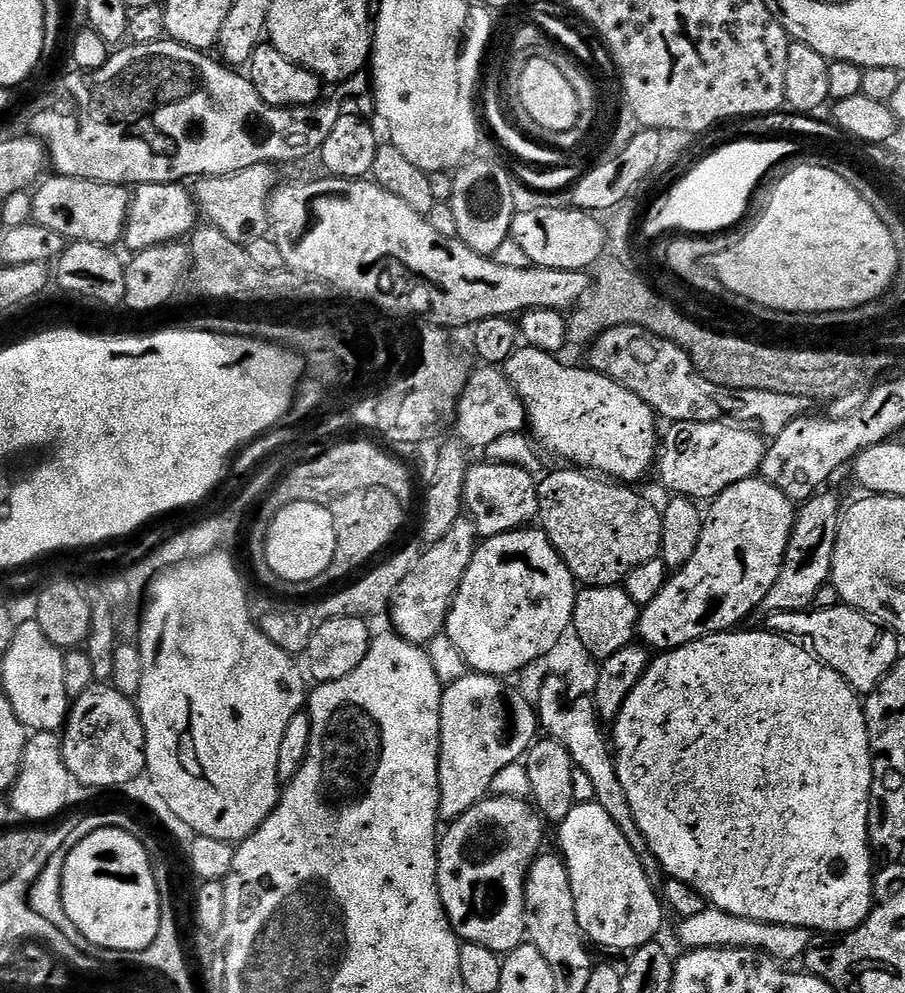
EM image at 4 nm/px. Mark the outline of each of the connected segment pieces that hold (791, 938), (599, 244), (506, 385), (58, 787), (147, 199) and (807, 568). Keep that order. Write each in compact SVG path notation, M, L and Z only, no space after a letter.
M711 906L705 907L701 914L681 921L678 926L678 938L685 949L758 948L779 961L804 956L814 939L813 933L807 928L754 922L752 919L726 914Z
M573 206L536 209L516 214L510 238L526 252L532 266L584 272L588 267L591 269L601 259L599 256L603 257L606 252L606 228L601 221L599 224L596 220L599 219L593 213L580 211Z
M480 366L471 373L468 384L456 405L454 429L461 445L484 450L503 435L523 433L526 428L524 403L512 388L507 376L496 366Z
M32 732L28 737L28 745L24 747L24 761L20 763L20 773L16 784L10 790L12 796L12 808L20 816L32 820L28 822L40 822L36 820L48 820L56 816L68 804L68 791L74 788L74 781L67 770L61 748L61 737L55 732Z
M183 183L135 185L128 202L128 221L122 241L123 247L129 248L129 253L145 252L159 244L183 241L197 227L196 201L193 193L184 188L187 187Z
M821 491L799 505L796 524L792 527L790 542L786 550L784 568L778 574L778 582L770 586L770 594L760 603L759 611L806 612L815 605L818 590L822 590L832 579L832 563L836 549L836 535L840 533L842 504L834 493Z

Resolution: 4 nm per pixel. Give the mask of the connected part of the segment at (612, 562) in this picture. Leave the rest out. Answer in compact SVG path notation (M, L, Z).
M564 466L561 472L552 472L545 480L541 479L539 483L537 483L536 493L538 494L538 506L540 507L538 520L542 525L542 531L548 535L550 542L556 547L556 553L566 562L566 566L581 585L590 588L614 588L623 585L625 578L634 570L638 570L638 566L642 566L642 562L650 562L661 555L663 536L661 509L659 507L656 509L646 497L639 496L632 488L635 487L625 486L623 483L613 482L611 479L601 478L596 474L589 474L587 471L581 470L575 466Z

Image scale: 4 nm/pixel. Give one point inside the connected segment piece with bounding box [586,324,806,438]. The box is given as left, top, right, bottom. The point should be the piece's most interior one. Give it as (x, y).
(663, 375)

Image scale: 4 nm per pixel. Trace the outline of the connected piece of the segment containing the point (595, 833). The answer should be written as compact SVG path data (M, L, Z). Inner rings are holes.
M595 802L576 803L559 824L558 832L559 851L564 865L568 867L570 886L574 890L578 926L585 937L593 945L617 948L625 954L653 943L664 924L666 908L657 889L650 886L638 854L634 854L630 842L626 842L626 834L618 830L610 814Z

